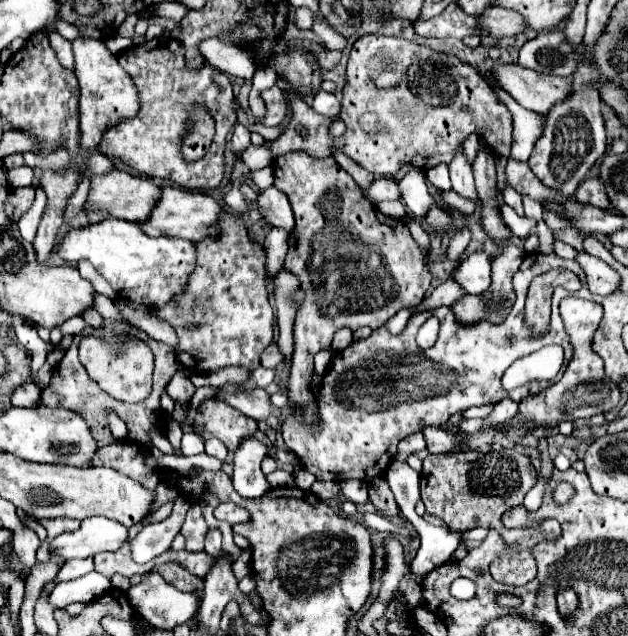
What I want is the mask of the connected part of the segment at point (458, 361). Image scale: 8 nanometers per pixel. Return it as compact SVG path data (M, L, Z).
M528 253L528 255L524 257L524 261L522 261L520 269L518 269L518 271L516 271L516 275L514 275L516 303L514 303L512 313L506 317L506 321L504 321L504 323L500 323L500 325L492 325L492 323L482 321L482 323L476 323L476 325L470 325L470 327L468 327L468 325L460 325L460 321L456 321L456 317L454 317L454 313L450 311L450 307L438 307L438 309L436 309L436 315L438 315L438 319L440 321L438 341L436 341L436 345L434 345L432 349L428 349L428 351L420 351L420 347L418 347L418 345L416 345L416 341L414 341L414 339L416 339L416 331L418 331L418 327L420 327L420 325L426 321L426 317L430 315L430 313L420 313L420 315L412 317L412 319L408 321L406 329L404 329L402 333L398 333L398 335L390 335L384 327L380 327L378 331L372 331L372 335L370 335L368 339L356 341L356 343L352 343L348 349L344 349L344 351L336 353L336 357L334 357L334 361L332 361L330 369L326 371L324 379L322 379L320 391L318 391L318 395L314 397L314 403L316 403L316 407L318 407L318 415L320 415L320 419L318 419L318 427L316 427L316 429L310 429L308 425L304 425L304 421L292 421L292 409L290 409L290 413L286 415L286 419L284 419L284 423L282 423L282 437L284 437L286 445L288 445L288 449L290 449L290 451L294 451L294 453L298 455L300 465L302 465L306 471L314 473L318 481L336 481L336 483L340 483L340 481L346 481L346 479L358 479L358 481L372 483L376 477L384 477L384 471L388 469L388 465L390 465L392 457L398 453L398 443L400 443L404 437L408 437L410 433L422 431L422 427L424 427L424 425L444 427L444 425L446 425L446 421L448 421L452 415L462 413L462 411L464 411L464 409L468 409L468 407L474 407L474 405L488 405L488 403L496 405L496 403L498 403L502 397L506 397L506 395L508 395L508 397L512 397L514 401L522 401L524 397L528 397L528 395L532 393L532 389L534 389L534 393L538 393L540 389L544 389L546 385L550 385L550 383L546 383L546 381L536 381L536 383L530 383L530 385L518 387L518 389L514 389L514 391L506 391L506 389L502 387L502 375L504 375L504 371L506 371L506 369L508 369L508 367L510 367L516 359L520 359L520 357L524 357L524 355L530 355L532 351L536 351L536 349L544 347L544 341L548 339L548 335L546 335L546 337L542 337L542 339L532 339L532 337L530 337L530 329L528 329L528 325L524 323L524 303L526 303L526 291L528 291L530 281L532 281L536 275L546 273L546 271L550 271L550 269L570 269L570 271L572 271L572 273L576 273L580 279L584 279L584 273L582 273L580 265L578 265L576 261L572 261L572 259L562 259L562 257L558 257L558 255L544 255L544 253Z

